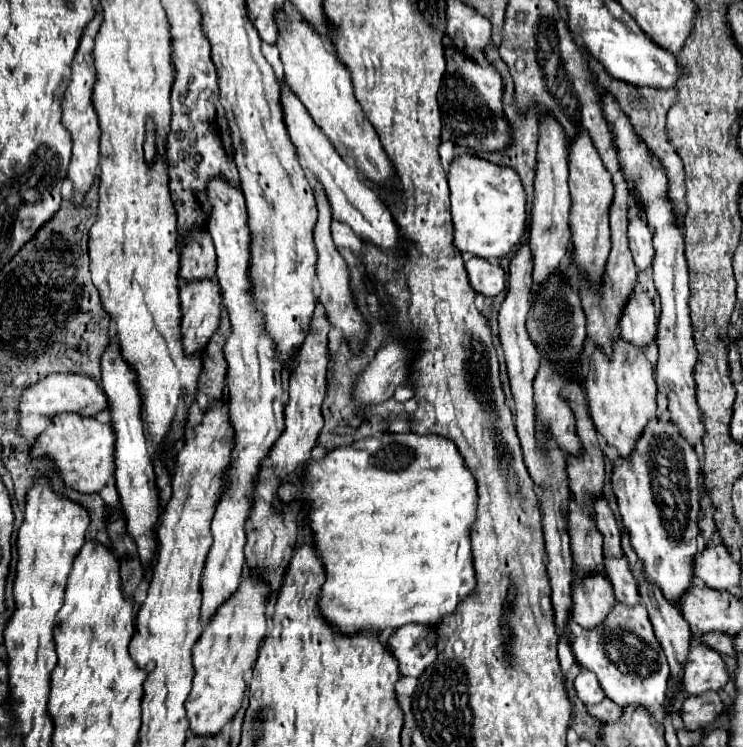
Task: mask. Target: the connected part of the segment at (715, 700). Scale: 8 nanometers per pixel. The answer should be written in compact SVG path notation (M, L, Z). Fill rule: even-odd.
M716 691L702 693L698 697L688 697L680 709L680 719L684 729L694 731L694 729L706 729L716 715L724 709L720 697Z

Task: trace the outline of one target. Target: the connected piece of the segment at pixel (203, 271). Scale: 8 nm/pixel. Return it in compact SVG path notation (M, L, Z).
M206 229L190 231L186 245L180 251L180 279L182 281L204 281L216 279L216 253L212 237Z

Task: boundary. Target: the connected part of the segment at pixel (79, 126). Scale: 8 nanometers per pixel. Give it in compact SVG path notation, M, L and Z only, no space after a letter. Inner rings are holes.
M100 7L96 9L96 17L92 19L92 23L84 29L78 53L74 57L72 63L72 75L70 75L70 83L66 87L64 99L62 99L62 125L70 131L72 137L72 161L68 167L68 179L72 181L74 187L74 203L80 205L88 193L88 189L92 187L94 179L98 177L98 145L100 145L100 127L98 127L98 119L96 119L96 111L92 107L92 85L96 81L96 69L92 67L92 41L96 37L96 31L100 29Z

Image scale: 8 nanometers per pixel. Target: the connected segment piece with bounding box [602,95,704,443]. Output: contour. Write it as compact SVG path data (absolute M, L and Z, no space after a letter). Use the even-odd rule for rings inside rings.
M602 95L604 105L604 117L612 125L614 145L618 149L620 165L624 169L626 179L632 183L632 189L638 193L640 201L646 205L646 219L648 225L654 227L654 283L662 299L662 313L658 319L658 347L660 357L656 363L656 385L658 391L666 393L670 399L668 411L672 415L672 421L680 429L682 437L686 437L688 443L700 443L704 425L702 415L696 405L696 385L694 385L694 365L698 361L696 343L692 339L692 325L690 325L690 309L688 309L688 265L684 257L684 237L682 229L676 225L676 215L672 211L672 205L666 201L666 189L668 179L666 173L656 157L650 155L648 147L642 145L642 141L634 135L634 129L628 123L628 117L622 113L620 105L614 101L614 97Z

